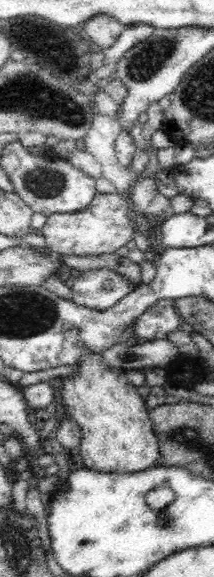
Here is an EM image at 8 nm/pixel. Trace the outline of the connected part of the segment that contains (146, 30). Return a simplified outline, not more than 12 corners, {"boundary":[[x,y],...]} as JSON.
{"boundary":[[147,24],[125,27],[104,51],[103,66],[94,70],[100,81],[116,72],[118,60],[155,30]]}

